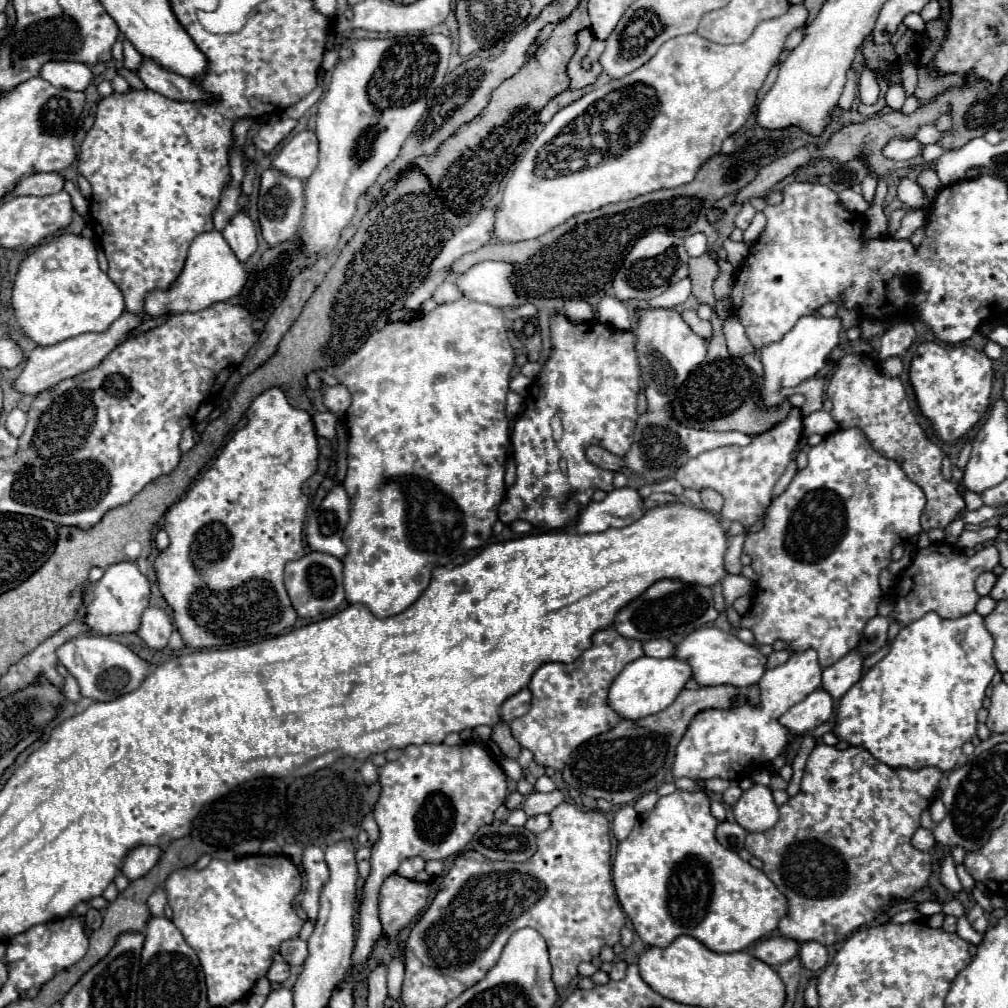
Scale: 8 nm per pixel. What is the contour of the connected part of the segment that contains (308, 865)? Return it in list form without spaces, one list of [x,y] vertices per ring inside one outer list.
[[[319,846],[305,848],[303,868],[307,874],[307,888],[305,888],[301,904],[303,904],[309,920],[315,922],[317,912],[319,912],[319,896],[321,896],[325,882],[329,880],[329,866],[325,862],[325,852]]]

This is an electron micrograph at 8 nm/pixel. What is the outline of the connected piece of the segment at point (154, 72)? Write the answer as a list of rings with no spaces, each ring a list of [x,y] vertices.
[[[143,58],[135,72],[149,90],[155,90],[173,100],[207,100],[209,96],[193,86],[187,78],[163,68],[151,58]]]

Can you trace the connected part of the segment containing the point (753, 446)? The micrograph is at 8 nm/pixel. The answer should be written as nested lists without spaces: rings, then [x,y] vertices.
[[[791,408],[789,416],[783,422],[775,424],[759,436],[753,436],[753,442],[749,446],[721,446],[691,458],[677,470],[675,480],[681,482],[681,486],[699,492],[705,488],[713,488],[725,500],[725,506],[721,510],[723,520],[741,522],[745,524],[745,528],[749,528],[765,514],[767,506],[771,504],[773,486],[783,476],[799,444],[801,430],[801,412],[797,408]]]

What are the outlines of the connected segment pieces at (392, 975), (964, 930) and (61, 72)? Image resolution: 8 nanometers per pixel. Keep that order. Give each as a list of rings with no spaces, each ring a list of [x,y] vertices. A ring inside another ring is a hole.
[[[397,956],[391,966],[389,966],[389,974],[387,974],[387,986],[389,986],[389,996],[399,1000],[403,984],[403,962],[401,956]]]
[[[961,916],[961,918],[957,920],[957,934],[959,934],[963,940],[967,940],[969,944],[975,944],[975,946],[979,946],[979,944],[983,942],[983,936],[985,936],[985,934],[977,932],[977,930],[967,922],[965,916]]]
[[[45,62],[39,70],[39,76],[51,82],[57,88],[67,90],[85,90],[93,80],[93,72],[83,62]]]

